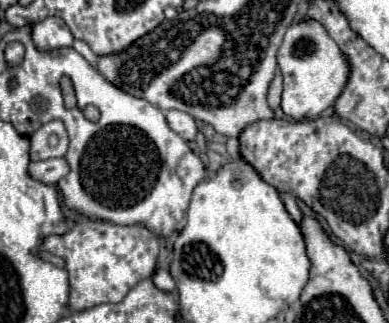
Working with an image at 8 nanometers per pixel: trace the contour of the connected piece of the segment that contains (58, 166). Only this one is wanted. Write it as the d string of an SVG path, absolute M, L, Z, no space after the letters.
M63 157L57 159L47 159L47 161L37 161L29 165L29 173L33 179L47 183L47 185L57 185L59 179L63 179L69 173L69 165Z

